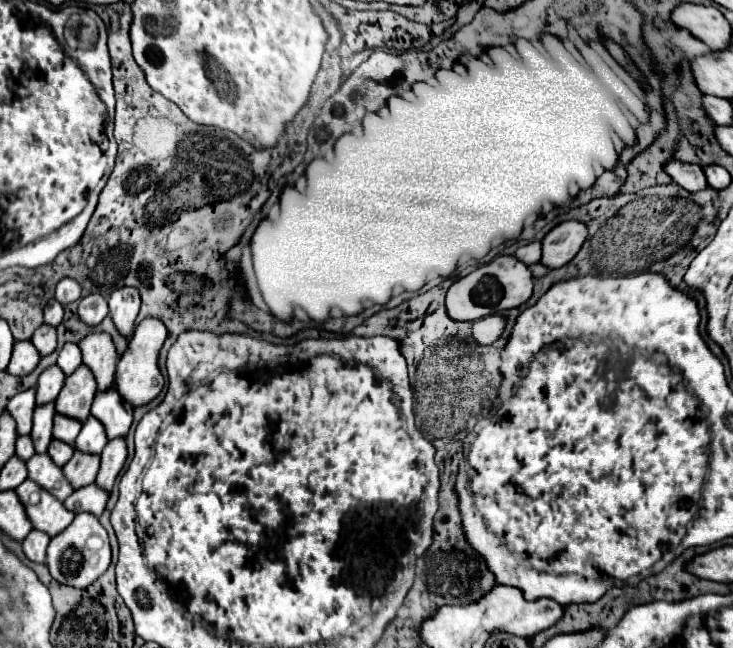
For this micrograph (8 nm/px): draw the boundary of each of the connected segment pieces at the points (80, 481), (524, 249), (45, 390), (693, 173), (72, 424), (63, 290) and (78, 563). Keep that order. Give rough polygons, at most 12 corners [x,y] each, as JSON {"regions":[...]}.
{"regions":[[[74,452],[62,466],[74,490],[96,480],[100,456]],[[530,242],[516,250],[526,266],[540,262],[542,244]],[[50,366],[38,378],[36,406],[54,402],[64,374]],[[678,160],[666,174],[688,192],[708,188],[702,166]],[[56,414],[52,438],[72,444],[80,426],[78,420]],[[72,278],[60,280],[54,296],[62,306],[80,298],[80,284]],[[76,514],[50,540],[46,566],[56,582],[86,588],[110,566],[98,518]]]}

